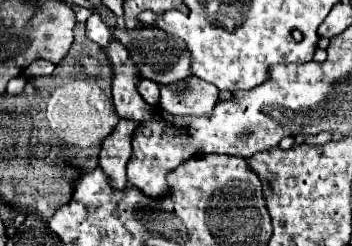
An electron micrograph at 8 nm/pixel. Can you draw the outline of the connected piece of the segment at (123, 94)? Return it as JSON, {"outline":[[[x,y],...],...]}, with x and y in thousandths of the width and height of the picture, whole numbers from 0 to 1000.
{"outline":[[[318,167],[301,199],[307,240],[324,256],[324,329],[318,329],[318,386],[324,386],[324,435],[335,476],[375,484],[375,492],[420,492],[438,459],[438,435],[420,427],[386,370],[386,346],[398,337],[398,305],[375,240],[364,232],[364,207],[335,167]]]}

